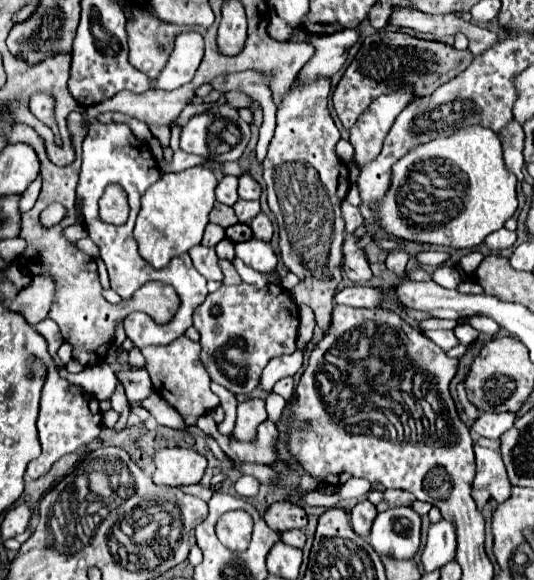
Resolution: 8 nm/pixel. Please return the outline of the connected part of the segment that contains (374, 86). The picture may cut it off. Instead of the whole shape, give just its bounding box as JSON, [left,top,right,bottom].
[333,30,473,128]

